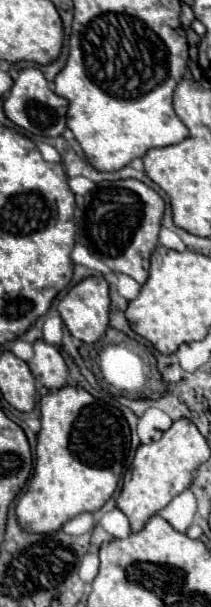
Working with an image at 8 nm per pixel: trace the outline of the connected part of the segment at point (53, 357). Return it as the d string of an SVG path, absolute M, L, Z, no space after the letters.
M36 339L34 341L34 357L28 361L32 375L36 381L40 381L44 387L48 389L62 389L66 385L68 379L68 367L64 357L60 355L60 351L42 341Z

